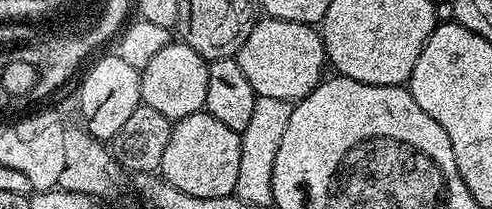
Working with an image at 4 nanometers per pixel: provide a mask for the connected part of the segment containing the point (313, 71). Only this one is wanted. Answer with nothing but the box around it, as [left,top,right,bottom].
[236,16,327,98]

